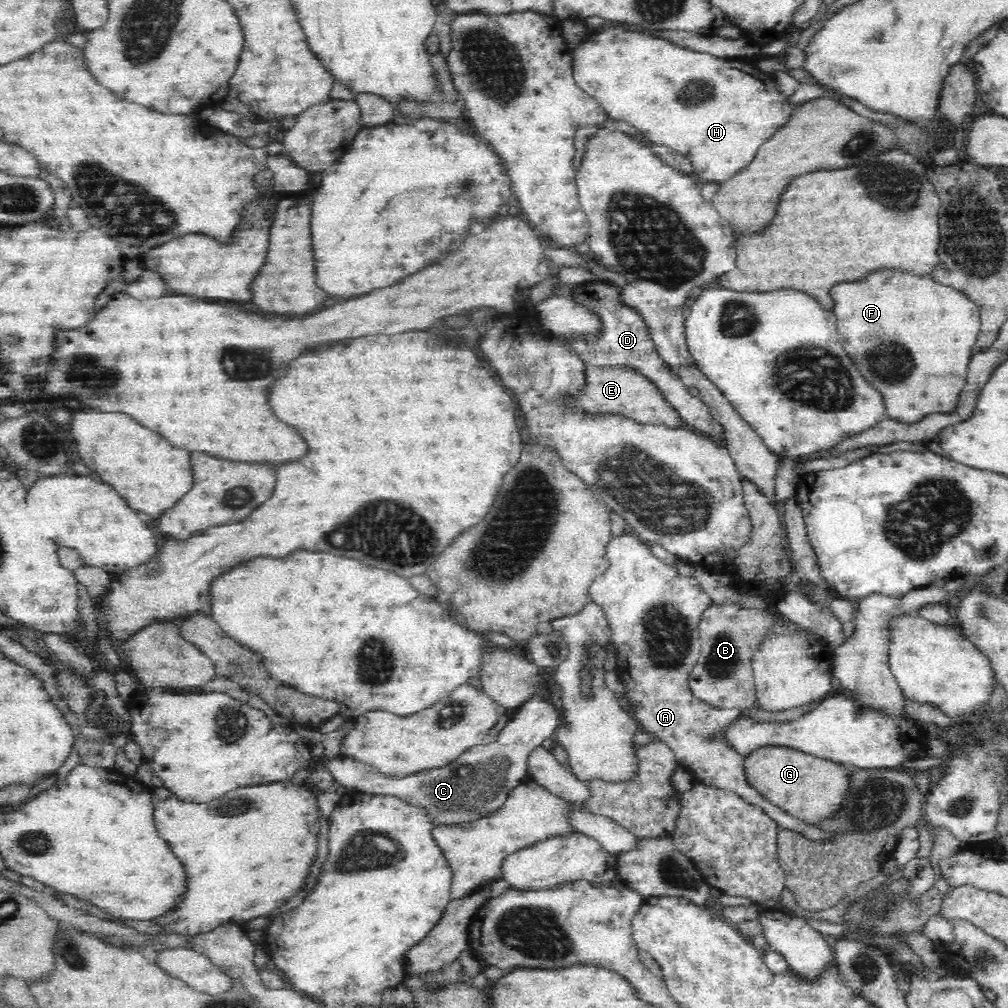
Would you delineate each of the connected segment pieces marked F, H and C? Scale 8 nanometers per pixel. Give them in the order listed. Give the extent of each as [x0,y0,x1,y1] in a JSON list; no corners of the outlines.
[[830,268,981,425],[572,28,792,182],[320,694,559,825]]

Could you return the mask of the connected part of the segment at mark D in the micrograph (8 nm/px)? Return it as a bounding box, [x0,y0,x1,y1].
[566,280,725,436]

